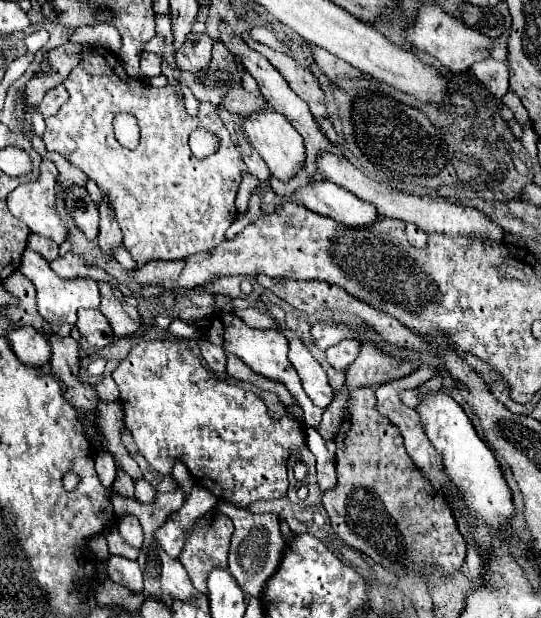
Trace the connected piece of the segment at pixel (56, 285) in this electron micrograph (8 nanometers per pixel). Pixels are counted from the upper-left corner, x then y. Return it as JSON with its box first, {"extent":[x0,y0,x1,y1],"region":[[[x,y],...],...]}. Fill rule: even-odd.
{"extent":[18,248,100,326],"region":[[[26,248],[22,254],[22,264],[18,268],[26,278],[32,280],[36,286],[36,298],[38,298],[38,312],[46,322],[52,326],[60,326],[64,322],[74,324],[76,322],[76,312],[78,308],[98,308],[100,306],[100,292],[98,292],[98,282],[92,278],[60,278],[48,264],[46,258],[38,256],[32,248]]]}

